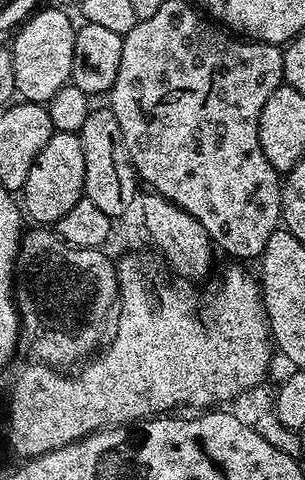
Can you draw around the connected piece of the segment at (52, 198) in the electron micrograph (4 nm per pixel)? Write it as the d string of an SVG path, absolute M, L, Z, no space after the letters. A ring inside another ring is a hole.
M53 131L50 141L42 148L42 153L34 157L34 166L30 169L30 177L26 177L26 185L22 192L22 211L33 219L36 225L55 225L69 209L74 209L78 201L84 198L84 178L86 177L86 161L82 157L82 141L74 131Z

